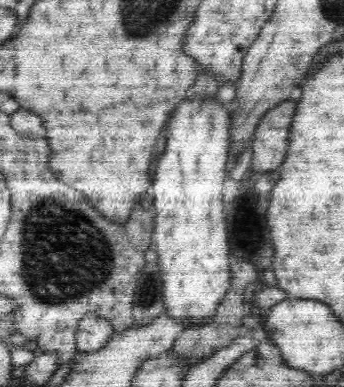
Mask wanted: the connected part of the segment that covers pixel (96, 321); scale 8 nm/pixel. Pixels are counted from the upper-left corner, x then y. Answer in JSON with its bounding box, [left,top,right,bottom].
[76,314,115,354]

